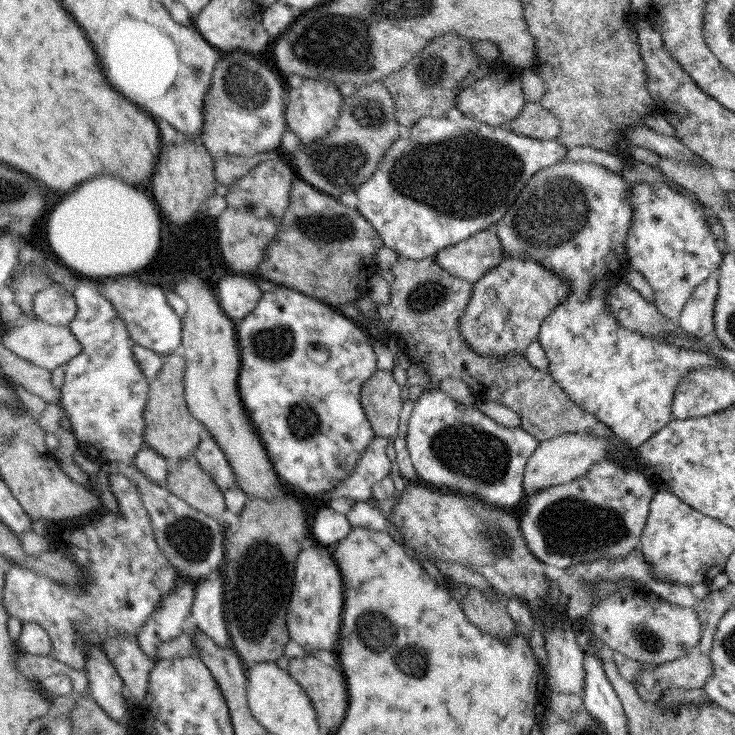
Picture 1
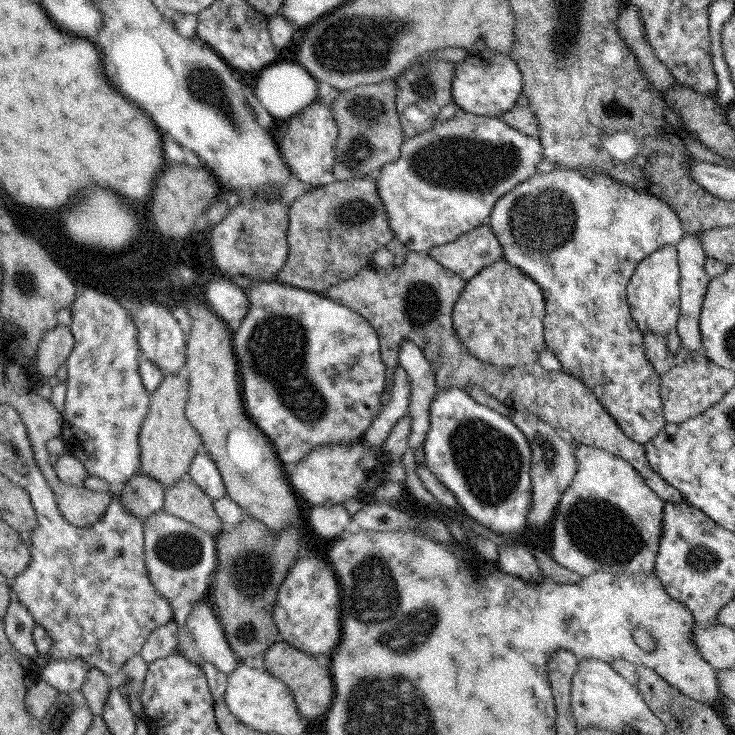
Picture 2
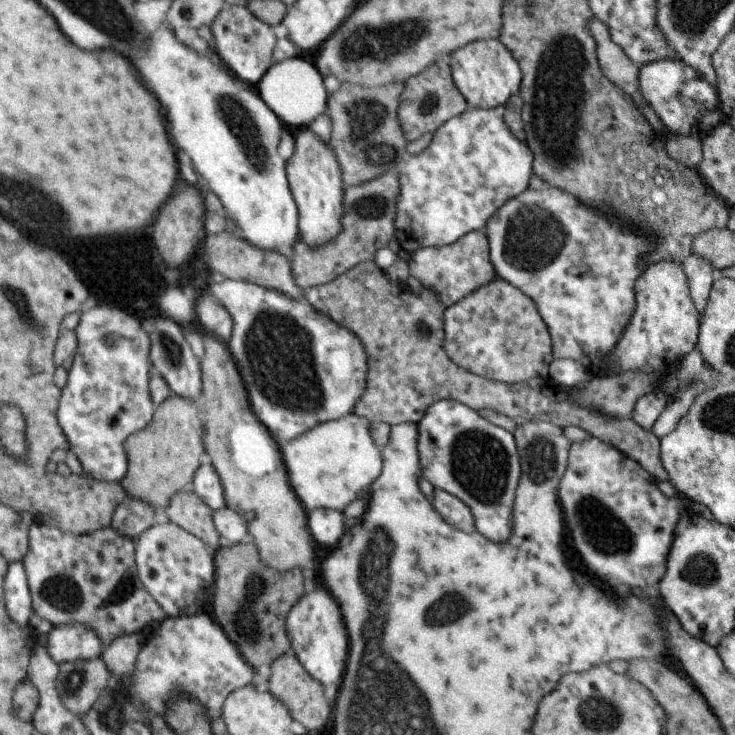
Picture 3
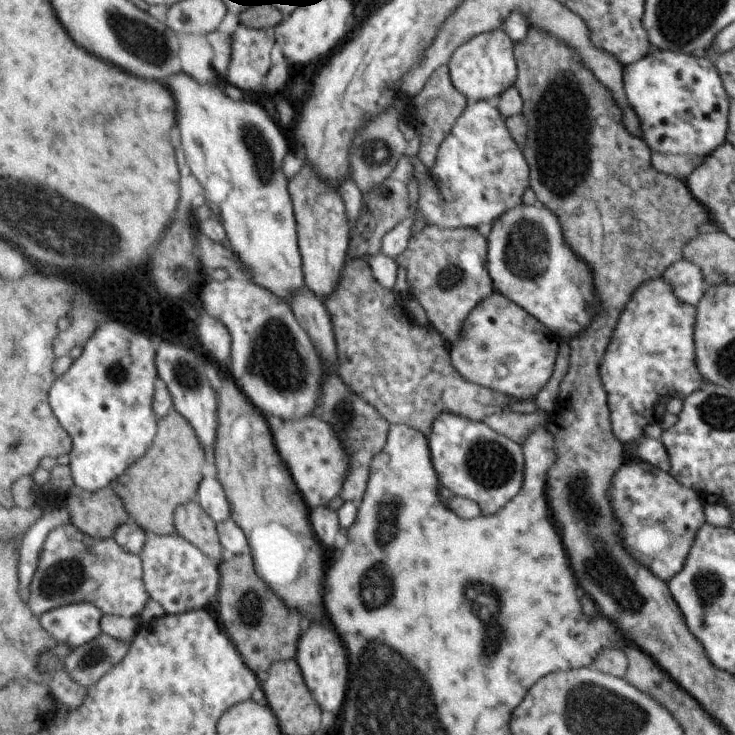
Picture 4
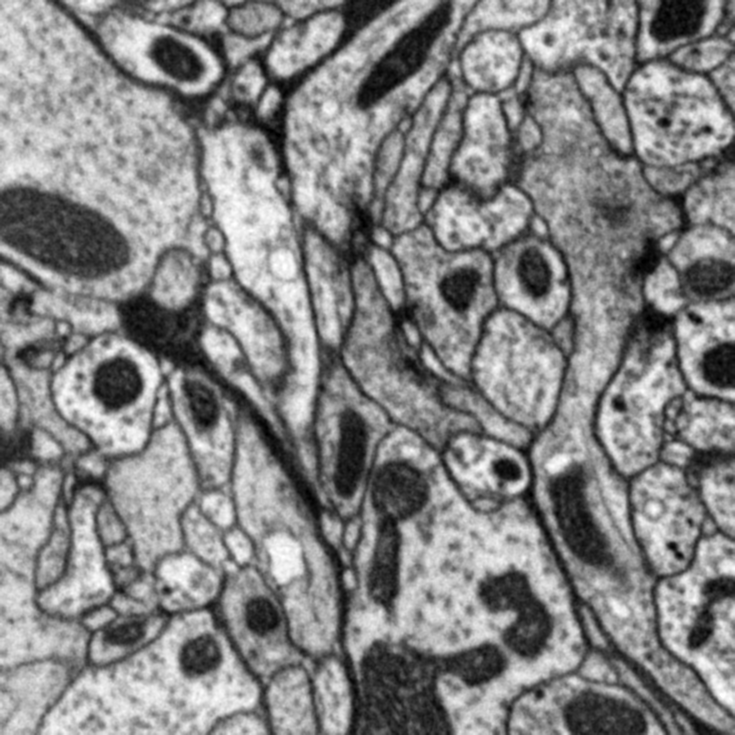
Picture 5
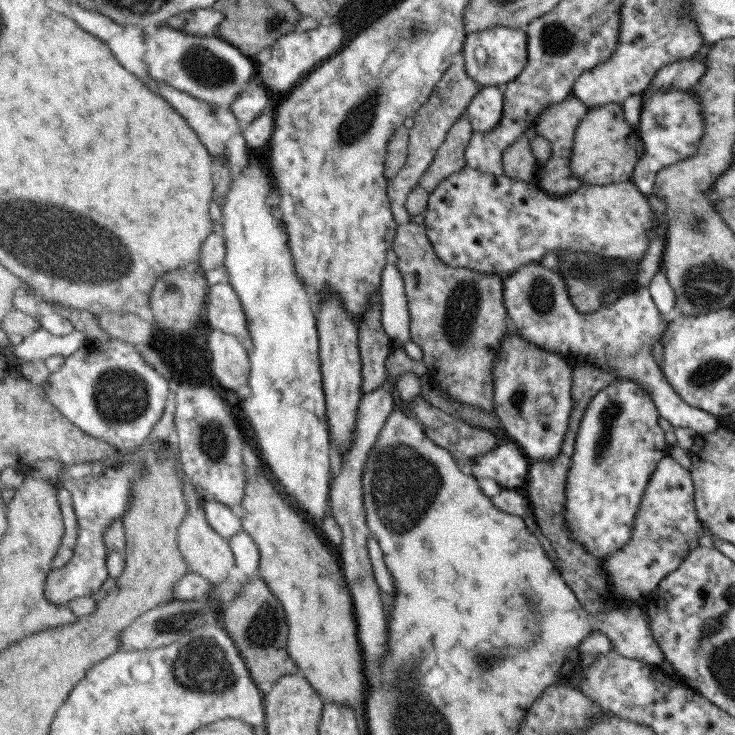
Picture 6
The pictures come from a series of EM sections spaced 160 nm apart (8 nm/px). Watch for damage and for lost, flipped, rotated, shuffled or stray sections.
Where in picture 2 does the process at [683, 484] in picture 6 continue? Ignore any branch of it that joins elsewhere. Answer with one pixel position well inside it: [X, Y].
[609, 521]

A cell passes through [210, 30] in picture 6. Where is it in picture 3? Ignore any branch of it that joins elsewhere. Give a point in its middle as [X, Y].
[201, 8]

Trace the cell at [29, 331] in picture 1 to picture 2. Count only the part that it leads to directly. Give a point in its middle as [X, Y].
[59, 346]

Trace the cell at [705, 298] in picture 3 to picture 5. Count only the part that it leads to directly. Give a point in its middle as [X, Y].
[665, 294]

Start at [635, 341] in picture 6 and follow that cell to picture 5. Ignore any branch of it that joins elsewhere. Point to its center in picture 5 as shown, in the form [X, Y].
[530, 276]

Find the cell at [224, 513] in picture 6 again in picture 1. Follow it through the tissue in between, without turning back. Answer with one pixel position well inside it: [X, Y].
[210, 456]

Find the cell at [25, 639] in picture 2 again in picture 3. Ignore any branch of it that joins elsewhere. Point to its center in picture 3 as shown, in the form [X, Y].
[18, 598]

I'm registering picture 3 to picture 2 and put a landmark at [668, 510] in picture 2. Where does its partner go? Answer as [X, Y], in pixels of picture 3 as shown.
[666, 505]

